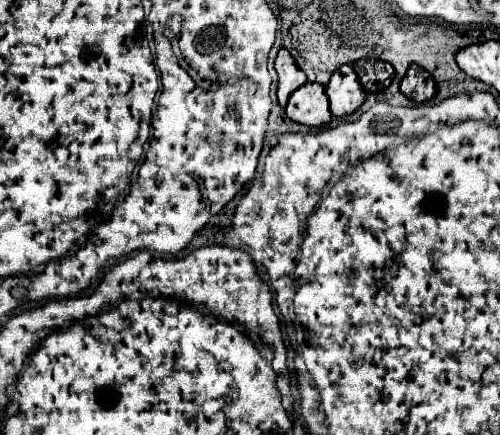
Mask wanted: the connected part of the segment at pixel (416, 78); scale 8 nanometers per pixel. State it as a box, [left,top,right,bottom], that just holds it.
[401,64,437,102]

